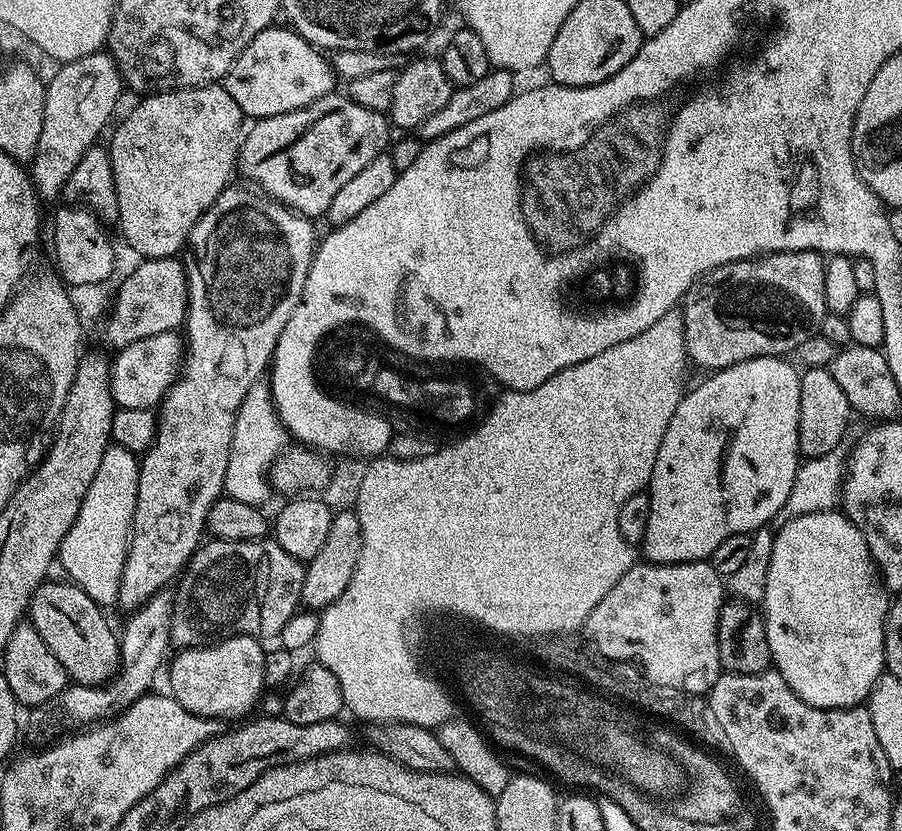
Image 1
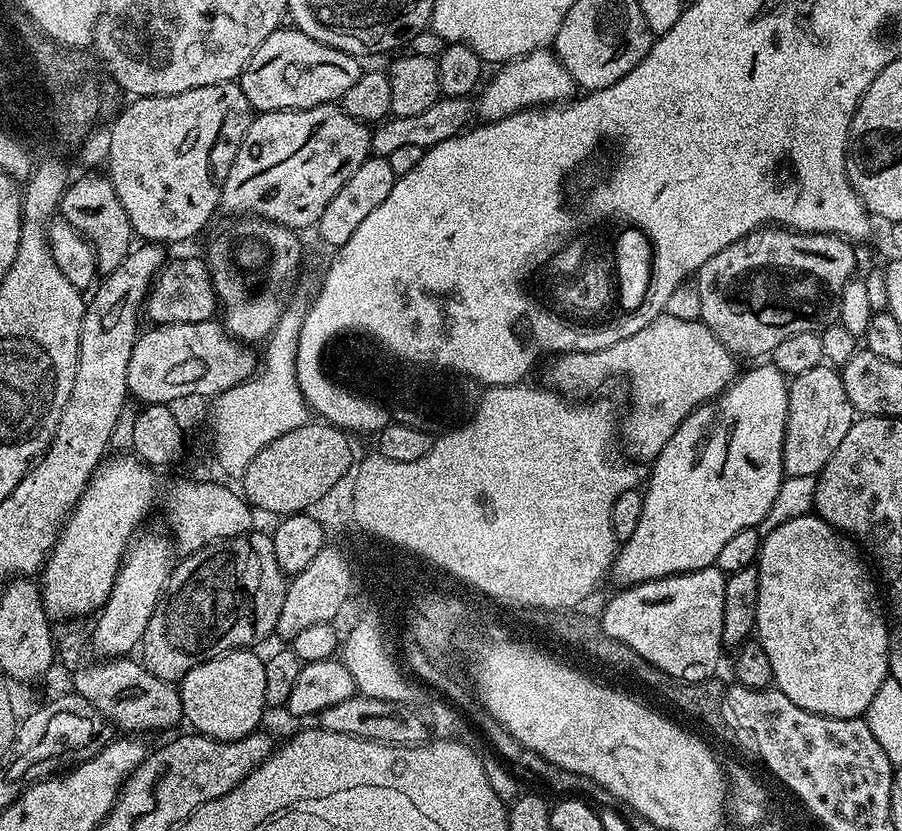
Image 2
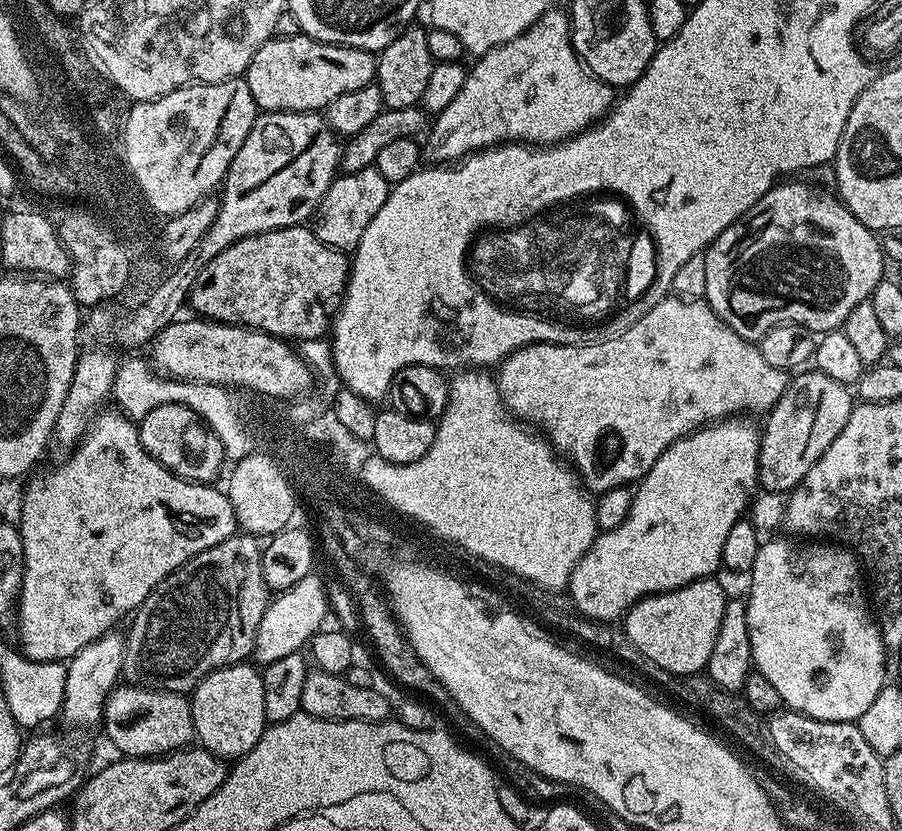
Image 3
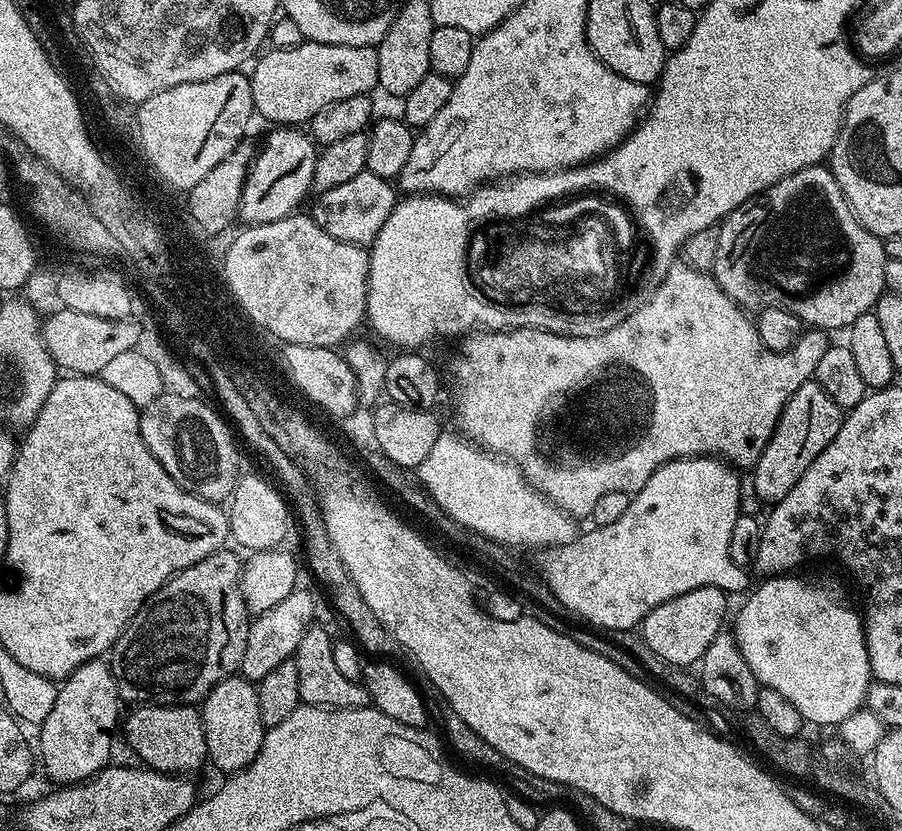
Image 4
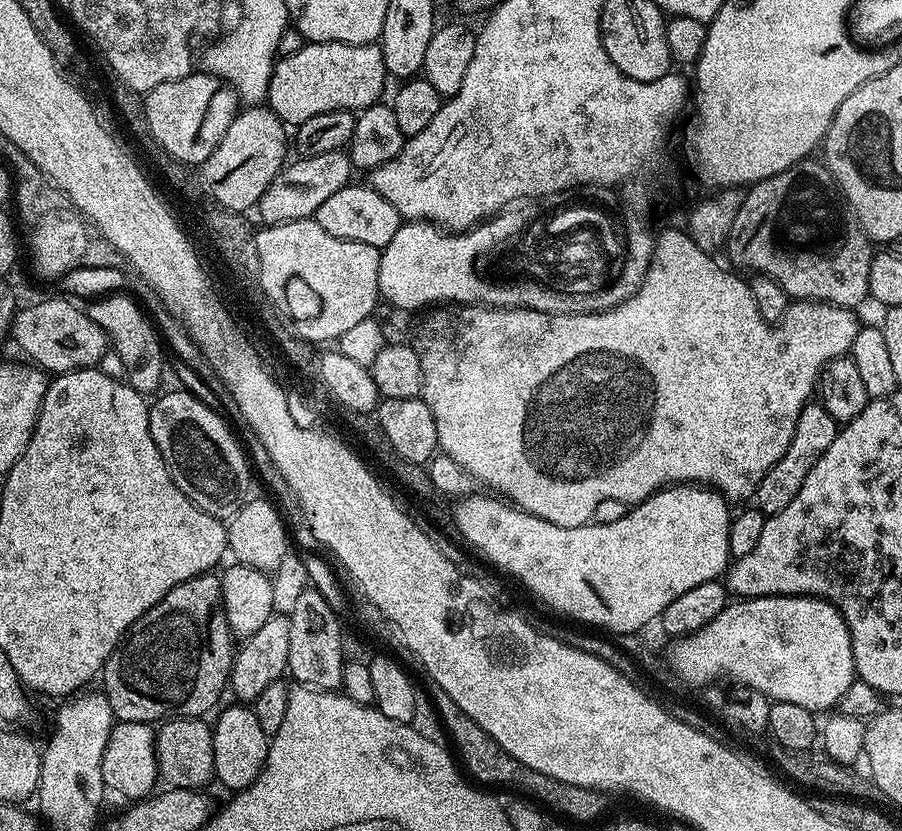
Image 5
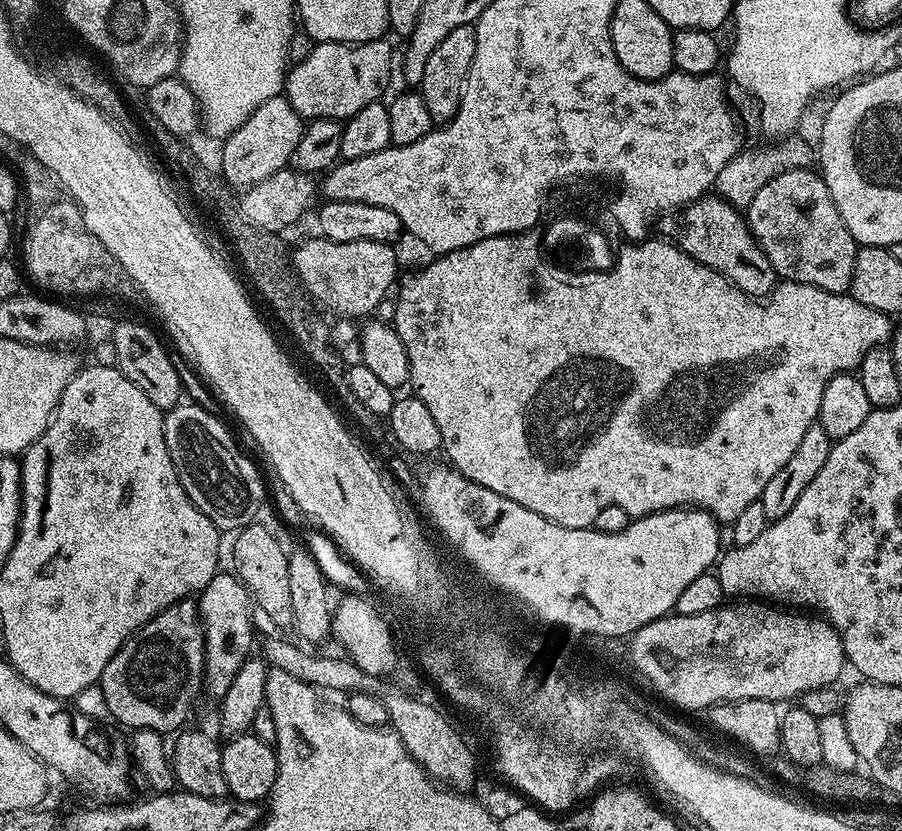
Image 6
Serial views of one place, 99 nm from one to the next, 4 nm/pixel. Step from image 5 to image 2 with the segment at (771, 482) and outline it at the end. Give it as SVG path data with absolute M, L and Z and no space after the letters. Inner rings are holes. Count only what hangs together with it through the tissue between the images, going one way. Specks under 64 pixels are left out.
M825 362L814 366L814 370L806 370L806 374L791 377L788 386L788 417L784 431L782 446L782 462L784 470L790 476L816 476L824 469L830 454L838 450L842 438L846 438L846 430L850 430L854 413L850 406L850 398L846 398L846 386L842 386L839 371L833 365Z

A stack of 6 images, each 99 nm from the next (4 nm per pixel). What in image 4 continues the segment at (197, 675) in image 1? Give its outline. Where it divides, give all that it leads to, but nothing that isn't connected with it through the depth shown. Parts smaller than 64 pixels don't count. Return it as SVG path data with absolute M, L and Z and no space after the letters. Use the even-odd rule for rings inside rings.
M239 675L222 679L202 702L208 760L224 774L233 774L250 767L263 744L266 731L262 714L258 714L256 684Z

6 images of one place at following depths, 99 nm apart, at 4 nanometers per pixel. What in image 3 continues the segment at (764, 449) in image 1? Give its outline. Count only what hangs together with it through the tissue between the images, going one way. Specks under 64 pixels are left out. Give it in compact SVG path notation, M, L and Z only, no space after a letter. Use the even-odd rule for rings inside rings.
M744 414L729 416L728 419L719 422L709 422L703 428L698 428L688 436L681 436L679 440L670 445L660 457L650 466L644 479L635 485L630 514L626 514L626 522L618 526L618 530L600 532L596 541L590 546L590 550L574 566L570 581L571 603L578 606L579 611L593 620L616 622L623 617L624 613L630 611L643 596L653 596L656 592L669 592L675 588L686 586L695 580L702 580L713 575L715 568L721 567L722 545L730 535L734 522L738 522L745 515L750 501L757 495L760 483L760 434L761 429L755 424L755 419Z

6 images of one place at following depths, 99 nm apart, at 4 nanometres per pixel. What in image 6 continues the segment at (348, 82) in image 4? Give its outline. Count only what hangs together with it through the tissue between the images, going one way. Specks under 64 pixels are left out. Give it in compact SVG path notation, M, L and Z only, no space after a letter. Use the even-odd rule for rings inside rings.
M387 39L371 40L365 44L330 44L317 42L314 50L302 62L287 69L284 92L290 106L305 121L349 120L362 106L381 99L388 75L392 72L392 48Z

